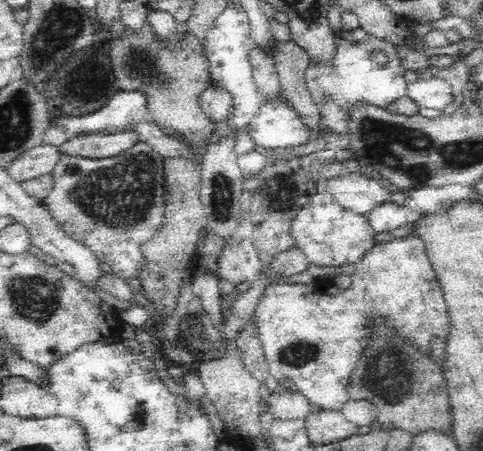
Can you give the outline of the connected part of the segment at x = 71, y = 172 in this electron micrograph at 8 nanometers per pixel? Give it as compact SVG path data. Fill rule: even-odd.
M136 142L127 150L102 159L61 153L49 172L52 187L44 201L53 221L68 236L88 246L99 262L111 266L111 271L120 278L133 279L143 268L140 245L147 242L155 234L153 228L161 224L161 168L163 158L147 142Z

